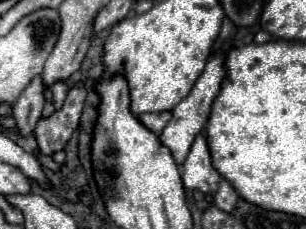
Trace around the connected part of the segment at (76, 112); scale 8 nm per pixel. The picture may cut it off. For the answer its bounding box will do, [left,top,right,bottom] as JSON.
[35,82,87,156]

